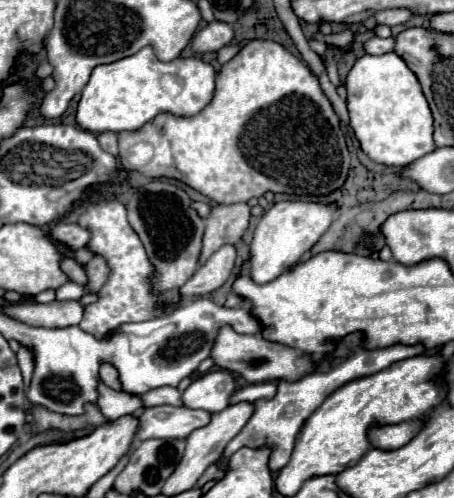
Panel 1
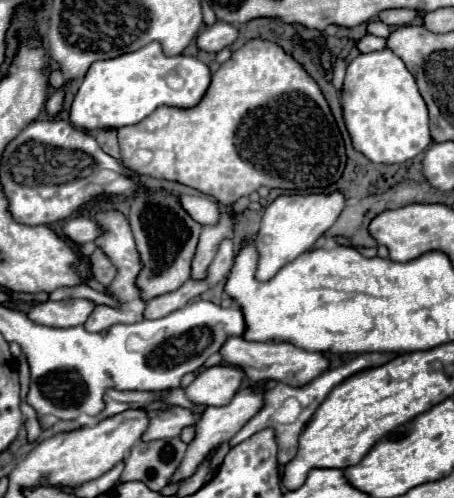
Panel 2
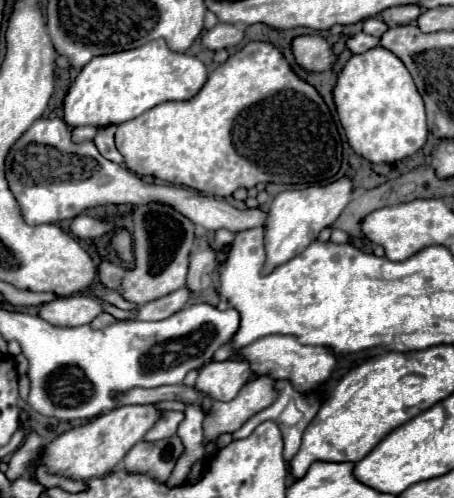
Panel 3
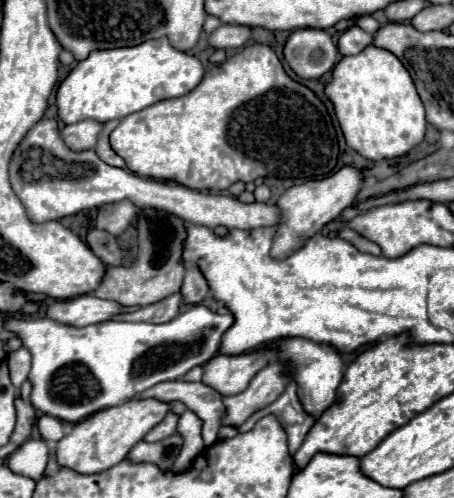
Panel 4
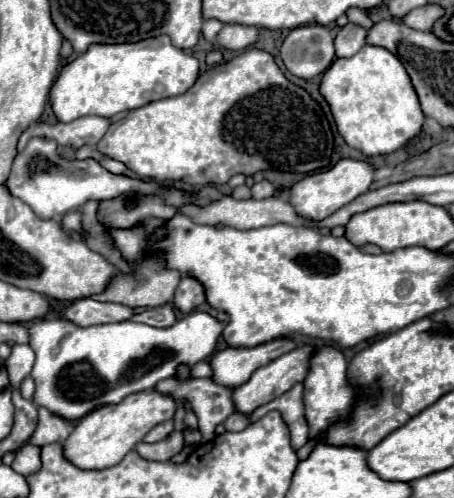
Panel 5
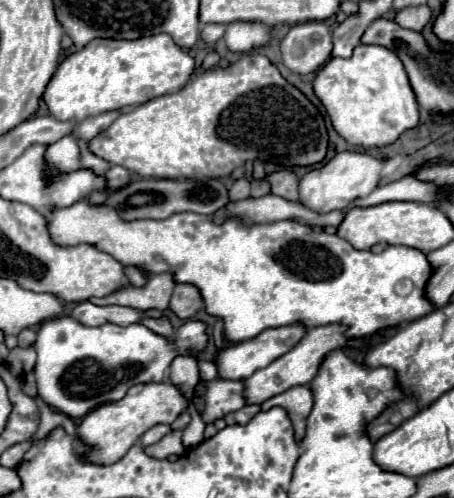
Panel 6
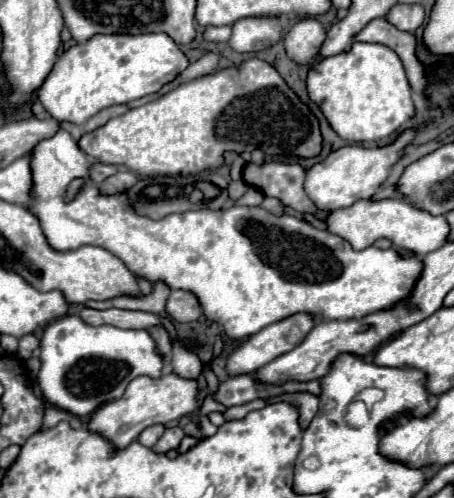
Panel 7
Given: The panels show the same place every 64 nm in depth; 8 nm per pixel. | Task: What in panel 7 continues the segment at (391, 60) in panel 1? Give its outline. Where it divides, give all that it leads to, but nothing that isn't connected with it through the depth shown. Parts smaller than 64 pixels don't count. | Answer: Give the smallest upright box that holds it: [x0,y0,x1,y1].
[306,42,414,142]

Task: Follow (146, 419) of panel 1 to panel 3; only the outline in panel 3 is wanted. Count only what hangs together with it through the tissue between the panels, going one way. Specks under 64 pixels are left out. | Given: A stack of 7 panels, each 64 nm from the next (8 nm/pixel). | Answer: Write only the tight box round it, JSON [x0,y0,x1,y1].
[144,412,184,442]

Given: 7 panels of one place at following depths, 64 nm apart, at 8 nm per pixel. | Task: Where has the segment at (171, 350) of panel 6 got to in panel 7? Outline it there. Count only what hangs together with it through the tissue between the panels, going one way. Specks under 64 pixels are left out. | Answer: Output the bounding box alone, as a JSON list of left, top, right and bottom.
[38,316,162,418]

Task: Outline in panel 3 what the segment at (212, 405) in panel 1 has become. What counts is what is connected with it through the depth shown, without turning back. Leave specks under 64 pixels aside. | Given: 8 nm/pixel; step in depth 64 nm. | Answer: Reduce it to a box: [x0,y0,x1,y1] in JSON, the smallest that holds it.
[196,358,254,400]

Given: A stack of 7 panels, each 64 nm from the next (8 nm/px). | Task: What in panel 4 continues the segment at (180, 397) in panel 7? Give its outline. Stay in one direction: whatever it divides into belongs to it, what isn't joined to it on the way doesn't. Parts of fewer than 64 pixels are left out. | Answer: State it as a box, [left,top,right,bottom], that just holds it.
[56,398,170,474]

